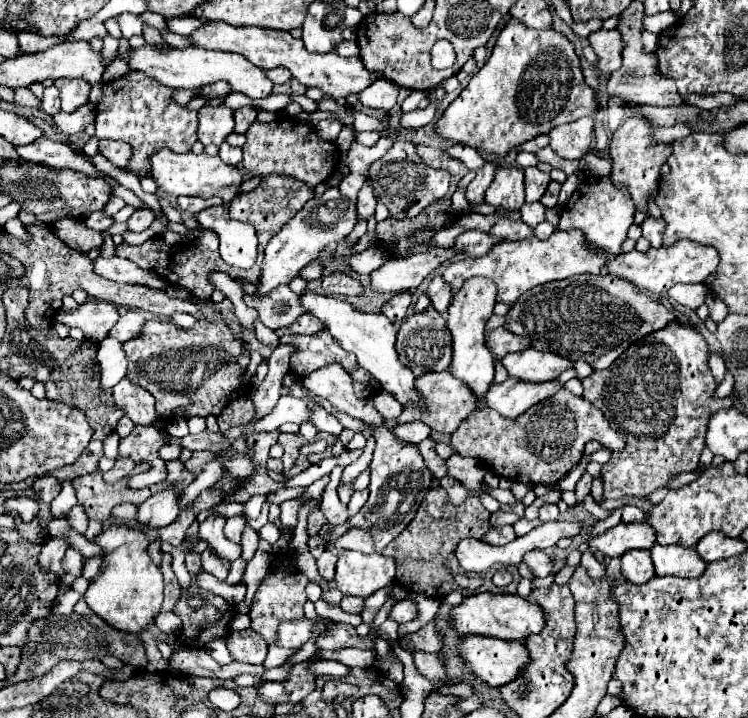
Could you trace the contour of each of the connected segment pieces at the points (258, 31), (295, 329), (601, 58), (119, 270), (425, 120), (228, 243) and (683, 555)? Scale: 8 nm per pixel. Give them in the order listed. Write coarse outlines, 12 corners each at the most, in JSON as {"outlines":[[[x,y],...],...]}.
{"outlines":[[[206,22],[190,38],[284,66],[306,88],[342,100],[380,74],[360,58],[312,54],[290,32]],[[310,314],[298,316],[288,328],[276,334],[314,334],[322,330],[322,322]],[[618,30],[588,36],[596,68],[610,74],[622,64]],[[98,256],[94,270],[114,282],[166,288],[158,274],[126,258]],[[432,95],[425,109],[402,115],[398,134],[412,126],[427,125],[435,118],[436,106]],[[224,206],[196,214],[200,228],[220,236],[230,266],[252,268],[256,232]],[[654,544],[656,576],[698,578],[694,548]]]}

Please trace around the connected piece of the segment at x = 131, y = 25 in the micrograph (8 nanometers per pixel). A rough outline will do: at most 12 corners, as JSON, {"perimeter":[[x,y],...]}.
{"perimeter":[[152,12],[120,14],[122,38],[142,36],[144,26],[168,30],[166,18]]}

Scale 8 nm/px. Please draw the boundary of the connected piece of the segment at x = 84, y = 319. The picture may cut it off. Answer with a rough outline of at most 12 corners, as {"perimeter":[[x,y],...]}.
{"perimeter":[[90,300],[56,320],[80,328],[88,340],[102,342],[118,322],[118,308]]}

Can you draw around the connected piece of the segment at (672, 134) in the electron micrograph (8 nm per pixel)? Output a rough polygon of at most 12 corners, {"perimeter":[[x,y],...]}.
{"perimeter":[[688,124],[654,128],[654,140],[674,142],[690,132]]}

